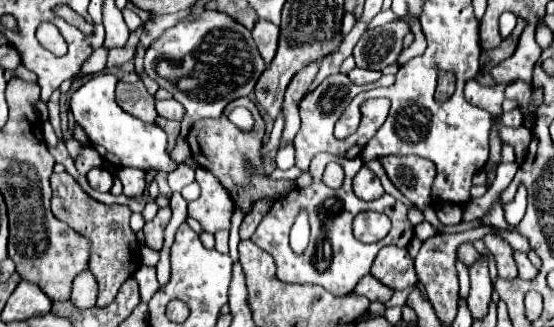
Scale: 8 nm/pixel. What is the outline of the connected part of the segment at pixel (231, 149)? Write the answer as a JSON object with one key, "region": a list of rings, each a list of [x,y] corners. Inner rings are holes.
{"region":[[[241,97],[237,101],[231,101],[225,107],[225,113],[217,119],[201,119],[193,125],[193,129],[187,135],[187,143],[191,147],[191,157],[195,159],[195,163],[207,171],[211,171],[219,183],[227,189],[227,193],[231,195],[233,203],[237,209],[243,211],[243,215],[249,215],[253,205],[259,199],[279,199],[283,195],[287,195],[295,183],[291,181],[271,181],[265,171],[263,171],[263,157],[261,157],[261,143],[263,143],[263,135],[265,135],[265,121],[261,119],[255,103],[249,97]],[[237,105],[245,105],[249,107],[249,111],[255,117],[255,127],[249,133],[243,133],[241,129],[237,129],[229,119],[229,111]]]}

